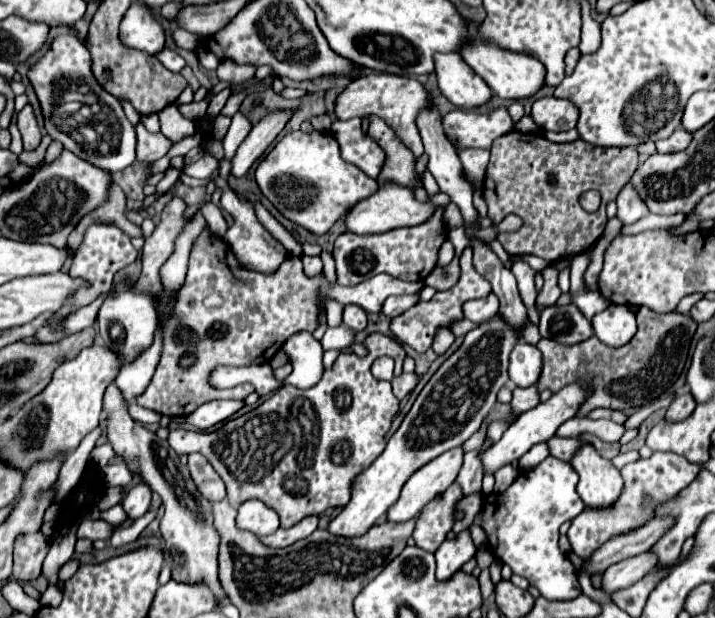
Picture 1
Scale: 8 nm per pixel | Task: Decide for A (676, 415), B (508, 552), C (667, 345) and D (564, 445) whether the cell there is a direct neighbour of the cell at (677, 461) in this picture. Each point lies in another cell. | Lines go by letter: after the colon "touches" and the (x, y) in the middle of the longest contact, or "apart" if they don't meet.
A: apart
B: touches (577, 515)
C: apart
D: apart

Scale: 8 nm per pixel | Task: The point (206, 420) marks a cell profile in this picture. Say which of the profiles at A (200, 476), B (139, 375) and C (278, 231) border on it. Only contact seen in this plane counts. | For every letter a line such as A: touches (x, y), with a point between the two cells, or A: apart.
A: apart
B: apart
C: apart

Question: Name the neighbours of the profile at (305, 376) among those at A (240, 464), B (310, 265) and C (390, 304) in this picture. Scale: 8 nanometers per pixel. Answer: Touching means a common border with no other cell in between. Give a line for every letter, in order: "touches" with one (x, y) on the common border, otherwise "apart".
A: touches (304, 388)
B: apart
C: apart

